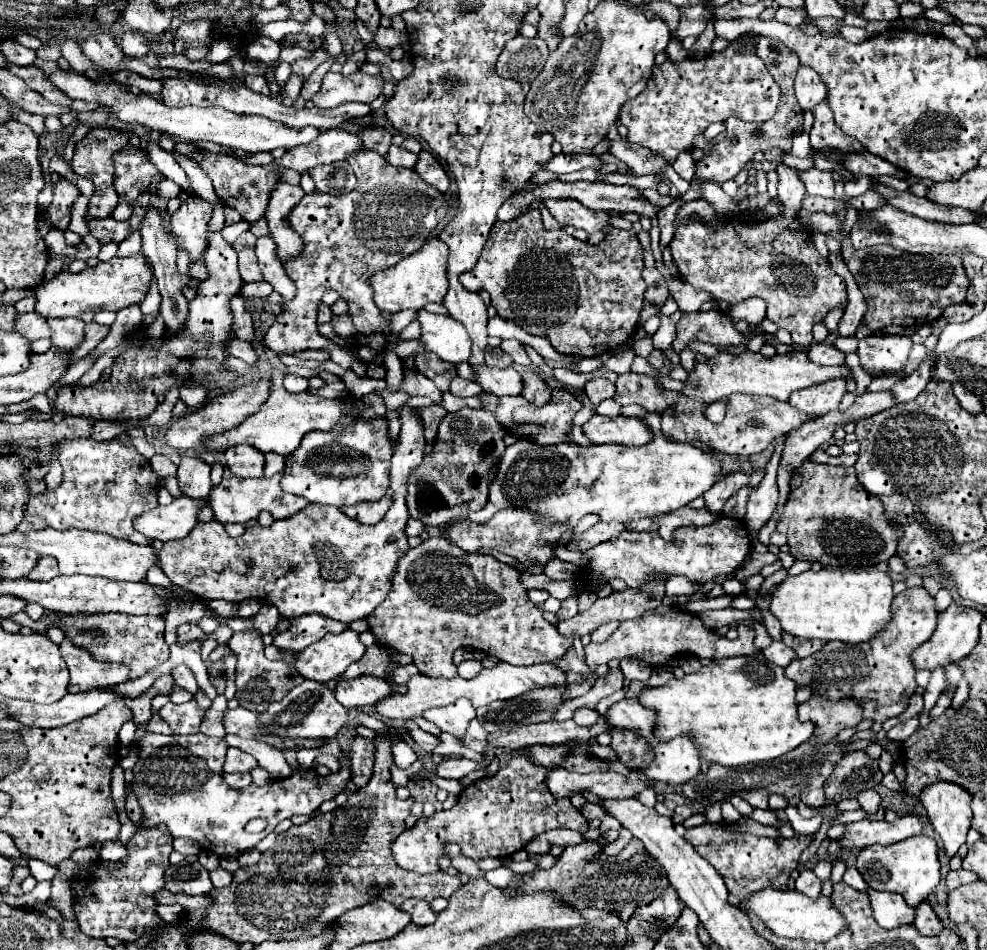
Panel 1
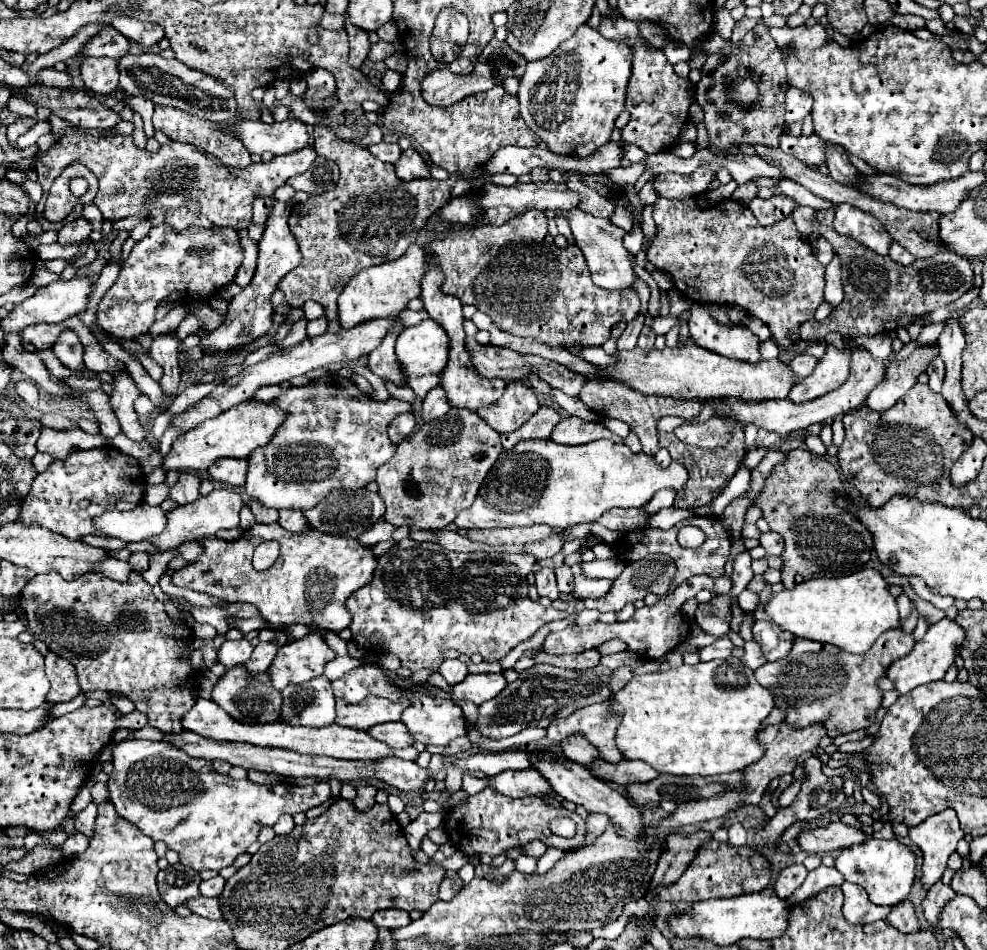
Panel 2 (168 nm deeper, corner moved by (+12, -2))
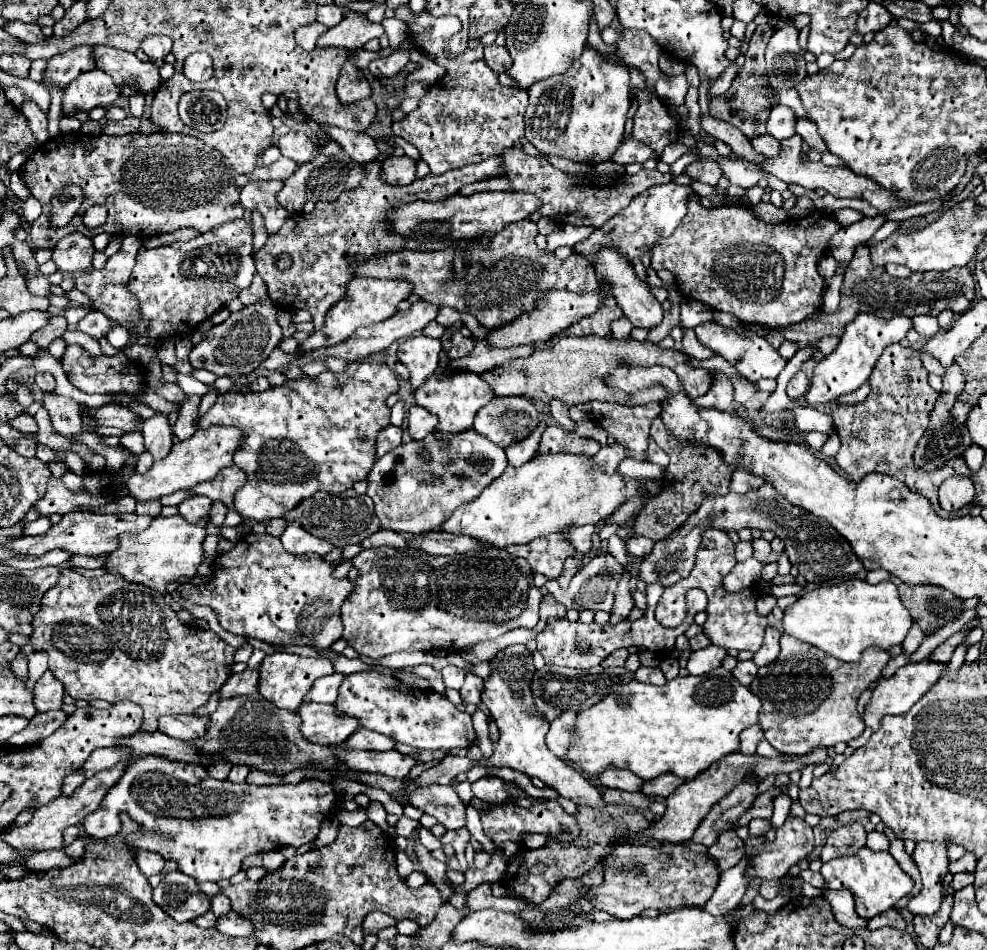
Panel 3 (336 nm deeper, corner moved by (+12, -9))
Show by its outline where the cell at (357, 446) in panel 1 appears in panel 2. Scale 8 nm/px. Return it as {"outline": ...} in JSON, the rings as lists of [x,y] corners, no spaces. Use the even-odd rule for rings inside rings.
{"outline":[[[335,373],[325,375],[321,379],[313,379],[305,387],[289,387],[275,401],[283,407],[289,417],[283,427],[271,439],[269,445],[255,449],[249,455],[249,473],[245,481],[247,495],[261,501],[273,509],[311,509],[321,503],[323,497],[331,495],[331,491],[347,491],[347,489],[365,489],[371,481],[375,481],[377,469],[391,461],[395,455],[395,443],[391,443],[387,435],[387,425],[397,415],[411,411],[409,403],[403,401],[375,401],[373,397],[361,393],[351,379],[339,377]]]}

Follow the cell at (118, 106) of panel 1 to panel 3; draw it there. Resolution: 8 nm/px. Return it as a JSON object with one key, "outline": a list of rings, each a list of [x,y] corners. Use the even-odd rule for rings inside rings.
{"outline":[[[289,132],[289,134],[281,136],[277,146],[283,152],[283,156],[295,160],[297,164],[309,162],[313,156],[319,154],[319,146],[303,132]]]}

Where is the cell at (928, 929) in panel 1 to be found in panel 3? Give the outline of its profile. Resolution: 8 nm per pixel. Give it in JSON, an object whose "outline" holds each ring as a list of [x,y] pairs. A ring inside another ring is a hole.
{"outline":[[[891,908],[891,910],[885,910],[883,914],[877,914],[875,918],[871,918],[867,922],[869,930],[877,930],[877,928],[885,928],[885,926],[893,926],[897,930],[905,930],[905,920],[895,908]]]}

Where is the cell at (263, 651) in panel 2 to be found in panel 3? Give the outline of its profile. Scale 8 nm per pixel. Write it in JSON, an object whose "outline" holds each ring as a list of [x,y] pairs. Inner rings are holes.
{"outline":[[[259,666],[257,668],[247,668],[241,674],[233,674],[223,688],[219,690],[219,700],[223,698],[235,698],[235,696],[247,696],[257,692],[257,682],[259,682]]]}

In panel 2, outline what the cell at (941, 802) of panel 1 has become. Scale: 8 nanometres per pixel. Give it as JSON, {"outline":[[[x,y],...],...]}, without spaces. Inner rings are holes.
{"outline":[[[951,809],[941,811],[939,815],[931,815],[923,823],[919,823],[919,827],[911,827],[909,837],[923,851],[921,881],[929,889],[941,879],[949,855],[955,851],[957,841],[963,839],[959,819]]]}

